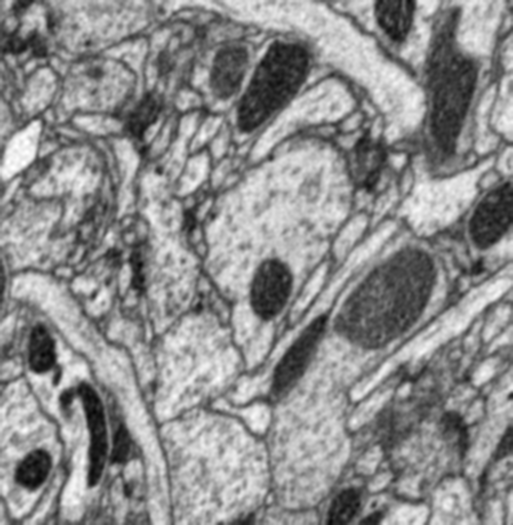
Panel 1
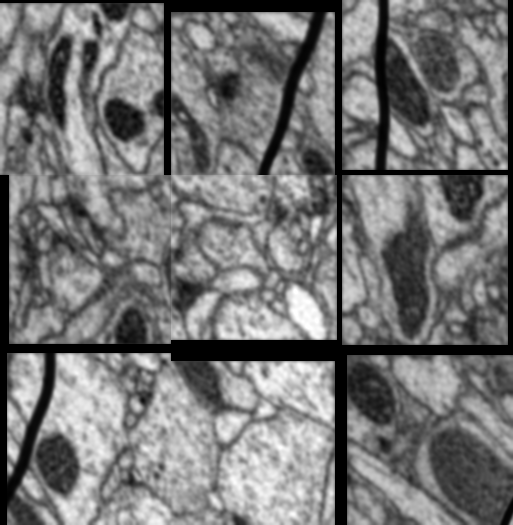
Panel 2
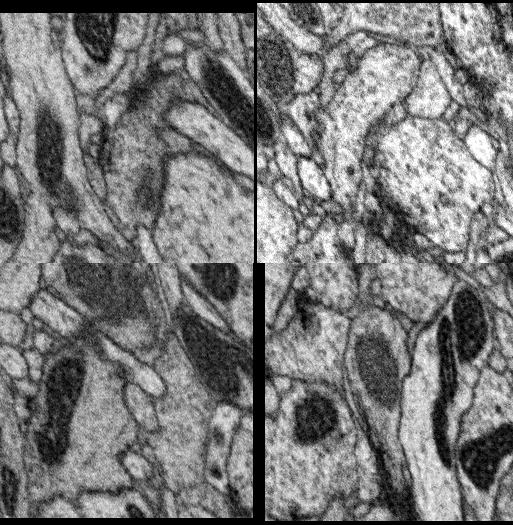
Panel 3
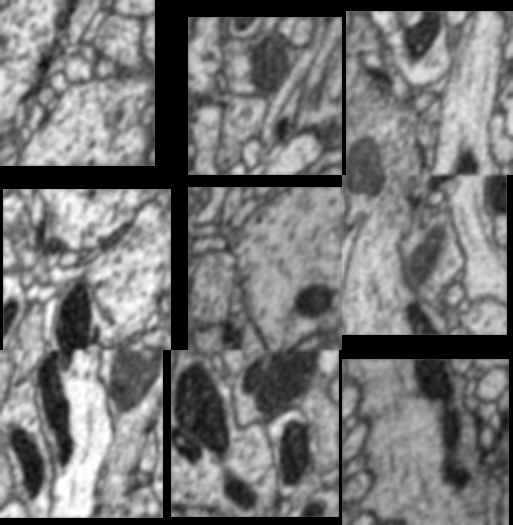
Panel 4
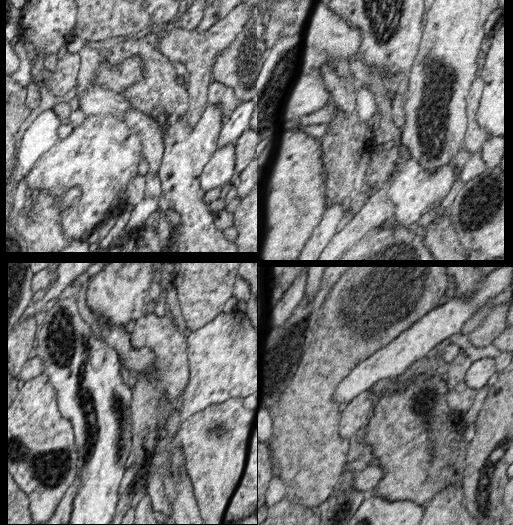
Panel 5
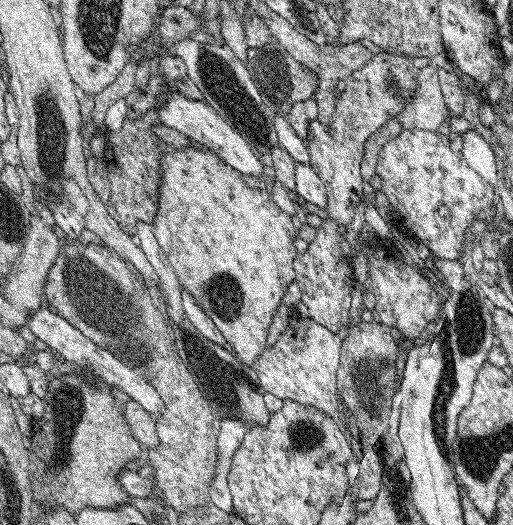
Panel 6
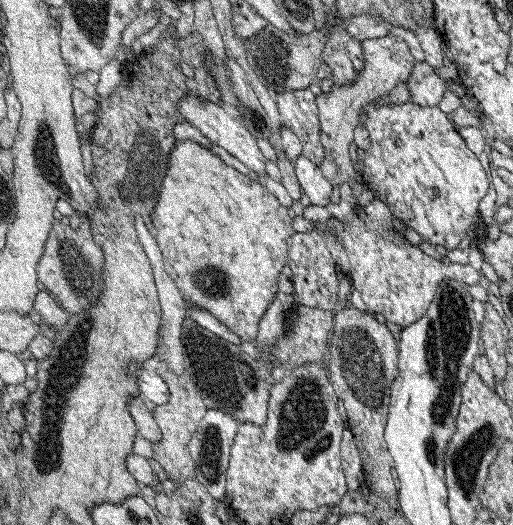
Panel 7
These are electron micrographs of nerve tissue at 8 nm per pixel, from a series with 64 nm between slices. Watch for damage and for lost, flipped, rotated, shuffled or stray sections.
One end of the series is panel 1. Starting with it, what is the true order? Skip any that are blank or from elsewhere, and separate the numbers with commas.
1, 2, 5, 6, 3, 7, 4

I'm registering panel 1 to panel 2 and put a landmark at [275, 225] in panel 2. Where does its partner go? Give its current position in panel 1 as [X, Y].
[54, 62]

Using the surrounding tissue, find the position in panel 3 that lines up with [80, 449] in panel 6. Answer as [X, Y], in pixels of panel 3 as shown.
[81, 431]

